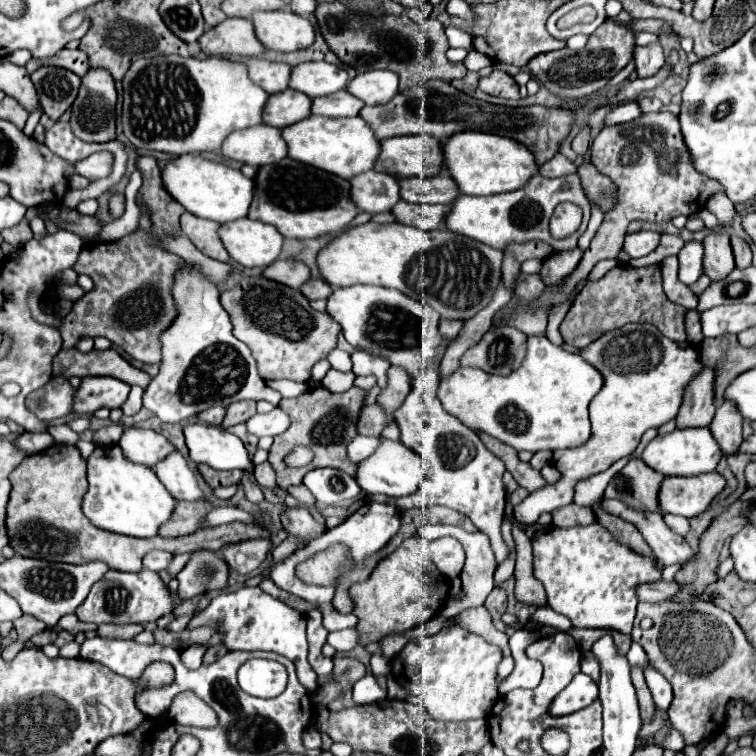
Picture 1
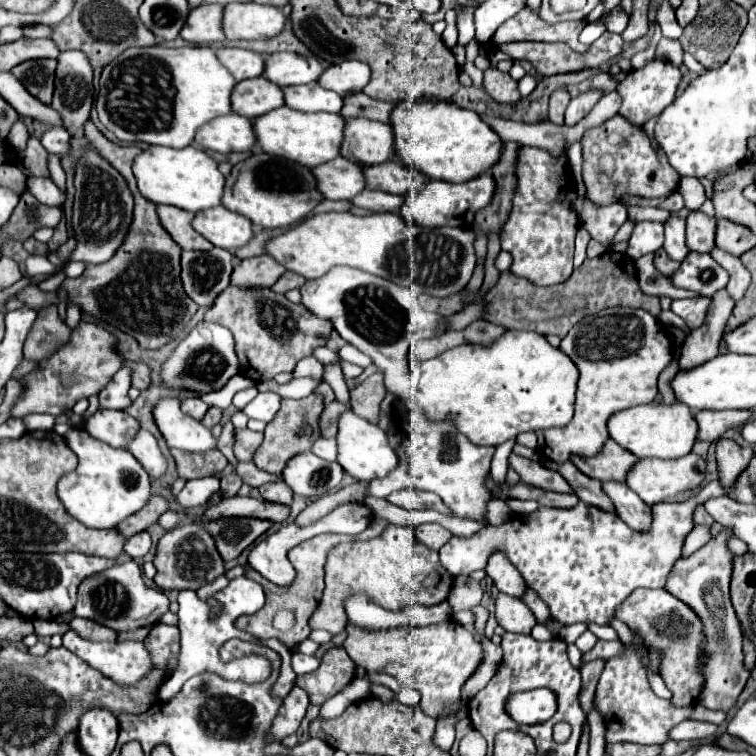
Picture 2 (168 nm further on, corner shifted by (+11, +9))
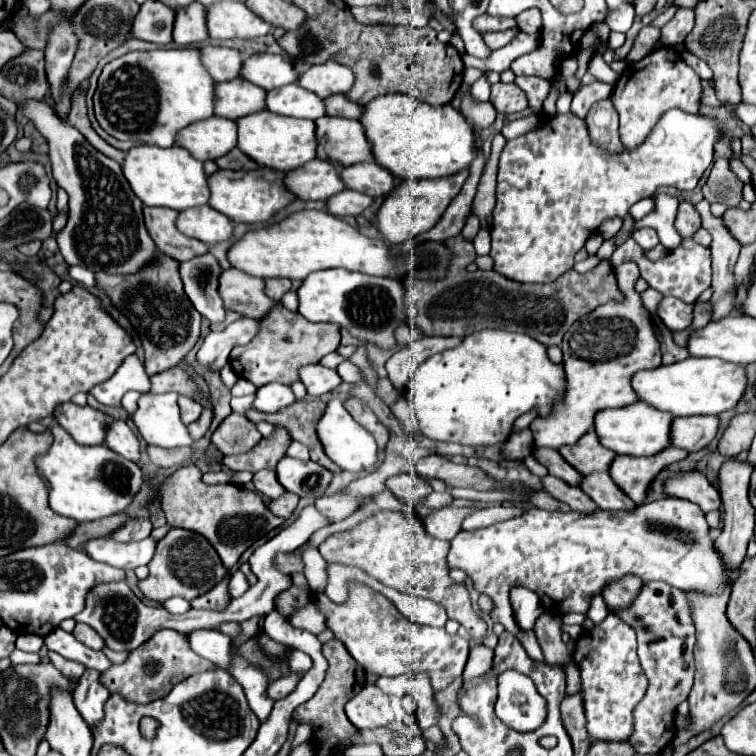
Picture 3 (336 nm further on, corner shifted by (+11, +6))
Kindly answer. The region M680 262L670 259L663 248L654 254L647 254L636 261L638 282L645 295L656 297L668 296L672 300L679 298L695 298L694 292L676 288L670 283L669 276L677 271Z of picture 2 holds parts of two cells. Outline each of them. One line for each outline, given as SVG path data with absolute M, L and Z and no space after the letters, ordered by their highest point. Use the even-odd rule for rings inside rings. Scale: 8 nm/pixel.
M659 248L655 251L654 264L657 270L663 273L666 277L673 275L674 271L677 271L678 266L680 266L680 262L670 259L663 248Z
M647 254L636 261L636 270L638 272L638 282L641 291L645 295L656 297L668 296L672 300L679 298L695 298L694 292L686 289L676 288L670 283L669 277L666 277L657 270L654 264L654 254Z

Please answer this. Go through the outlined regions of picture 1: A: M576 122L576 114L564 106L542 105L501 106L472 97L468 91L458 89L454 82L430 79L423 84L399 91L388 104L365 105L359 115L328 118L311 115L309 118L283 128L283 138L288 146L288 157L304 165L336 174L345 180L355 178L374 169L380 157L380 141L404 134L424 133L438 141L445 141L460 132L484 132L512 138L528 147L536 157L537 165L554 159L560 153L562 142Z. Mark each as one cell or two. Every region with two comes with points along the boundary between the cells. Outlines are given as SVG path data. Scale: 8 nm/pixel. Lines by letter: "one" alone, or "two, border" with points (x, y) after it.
A: two, border (358, 115), (372, 128), (372, 131), (380, 140)

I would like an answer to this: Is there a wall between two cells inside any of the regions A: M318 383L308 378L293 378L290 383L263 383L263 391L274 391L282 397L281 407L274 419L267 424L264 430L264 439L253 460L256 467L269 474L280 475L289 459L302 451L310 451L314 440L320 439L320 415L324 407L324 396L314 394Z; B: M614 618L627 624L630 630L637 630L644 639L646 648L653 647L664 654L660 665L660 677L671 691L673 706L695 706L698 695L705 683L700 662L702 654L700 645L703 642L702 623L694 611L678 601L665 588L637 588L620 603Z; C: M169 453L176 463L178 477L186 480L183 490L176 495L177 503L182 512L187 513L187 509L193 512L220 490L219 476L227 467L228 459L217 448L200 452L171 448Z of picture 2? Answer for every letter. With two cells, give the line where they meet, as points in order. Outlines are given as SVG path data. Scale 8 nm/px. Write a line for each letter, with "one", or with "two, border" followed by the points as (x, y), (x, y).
A: two, border (313, 394), (309, 393), (296, 399), (292, 397), (282, 398)
B: one
C: two, border (218, 476), (201, 476), (186, 480)

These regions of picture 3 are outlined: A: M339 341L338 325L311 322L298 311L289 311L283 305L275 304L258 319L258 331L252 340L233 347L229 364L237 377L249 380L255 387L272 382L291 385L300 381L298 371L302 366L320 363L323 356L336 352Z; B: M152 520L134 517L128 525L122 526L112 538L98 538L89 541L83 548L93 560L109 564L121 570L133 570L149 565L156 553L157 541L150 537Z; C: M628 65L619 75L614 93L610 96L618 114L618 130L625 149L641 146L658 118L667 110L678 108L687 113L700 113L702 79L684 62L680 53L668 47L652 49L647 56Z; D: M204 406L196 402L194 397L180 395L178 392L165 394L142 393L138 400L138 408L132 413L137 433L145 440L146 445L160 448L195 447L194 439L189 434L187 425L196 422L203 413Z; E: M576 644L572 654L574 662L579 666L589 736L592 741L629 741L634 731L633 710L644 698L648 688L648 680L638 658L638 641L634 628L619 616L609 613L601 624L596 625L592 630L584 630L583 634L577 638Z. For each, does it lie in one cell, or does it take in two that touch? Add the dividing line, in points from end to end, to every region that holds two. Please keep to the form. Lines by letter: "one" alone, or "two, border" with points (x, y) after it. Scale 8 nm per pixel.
A: one
B: two, border (149, 537), (127, 542), (117, 541), (112, 538)
C: one
D: two, border (180, 395), (177, 399), (179, 416), (186, 425)
E: one

